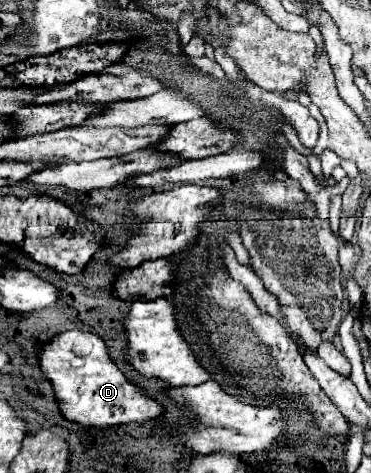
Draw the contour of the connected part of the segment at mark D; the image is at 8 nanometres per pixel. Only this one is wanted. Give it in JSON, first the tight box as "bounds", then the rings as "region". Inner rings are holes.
{"bounds":[37,331,161,427],"region":[[[65,331],[51,337],[37,353],[39,369],[53,385],[59,413],[83,427],[109,427],[117,423],[149,421],[159,417],[161,407],[145,395],[143,389],[131,385],[119,367],[107,357],[107,347],[101,337],[85,331]]]}

